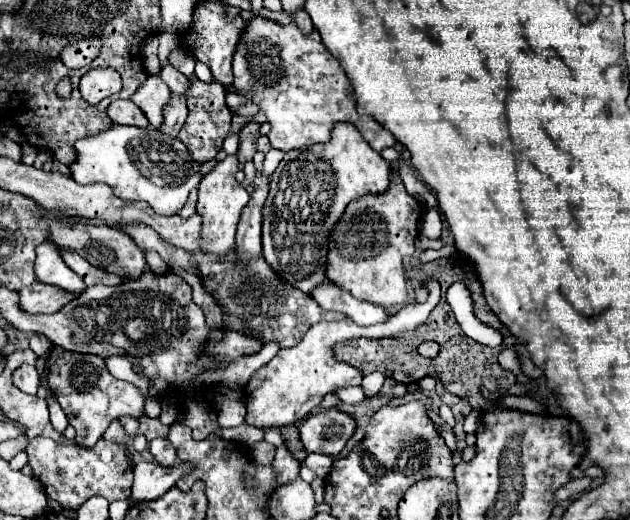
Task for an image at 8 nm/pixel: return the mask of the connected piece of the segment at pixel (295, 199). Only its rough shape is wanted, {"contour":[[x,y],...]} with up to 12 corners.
{"contour":[[351,124],[269,178],[263,258],[305,294],[331,230],[391,170]]}

